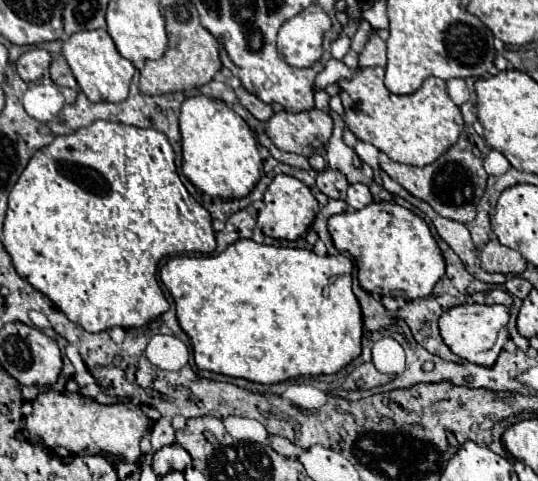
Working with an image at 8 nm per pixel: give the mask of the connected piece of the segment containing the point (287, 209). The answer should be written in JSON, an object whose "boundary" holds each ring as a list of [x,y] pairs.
{"boundary":[[[278,174],[264,192],[264,208],[258,212],[258,228],[266,236],[272,236],[272,238],[296,240],[302,234],[306,234],[306,230],[314,222],[314,216],[318,214],[318,210],[320,210],[320,204],[304,182],[300,182],[288,174]]]}

